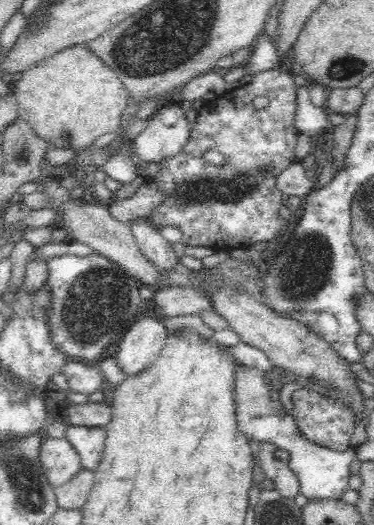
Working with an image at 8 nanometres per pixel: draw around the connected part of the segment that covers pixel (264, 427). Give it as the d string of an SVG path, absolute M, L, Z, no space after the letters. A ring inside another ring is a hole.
M243 365L236 369L235 407L237 407L238 430L243 437L247 437L249 443L255 447L260 442L271 442L273 446L289 452L291 460L288 464L299 480L300 495L308 500L339 500L349 489L349 477L352 475L349 465L356 459L355 448L339 452L308 441L300 433L294 418L286 415L281 405L280 393L272 391L268 381L264 379L264 373Z

